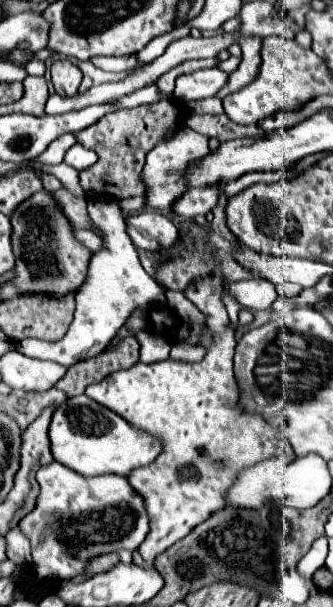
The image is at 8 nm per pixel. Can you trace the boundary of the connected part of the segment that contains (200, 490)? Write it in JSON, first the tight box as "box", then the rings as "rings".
{"box":[86,276,292,562],"rings":[[[202,276],[198,280],[192,280],[184,290],[186,298],[192,300],[206,314],[206,324],[213,334],[213,342],[206,356],[198,364],[176,362],[176,360],[164,360],[154,364],[138,362],[132,368],[122,372],[118,370],[106,376],[102,382],[86,388],[86,396],[106,406],[108,410],[116,412],[118,416],[126,418],[126,422],[132,422],[136,430],[154,434],[154,438],[162,442],[162,454],[148,466],[132,470],[128,476],[132,488],[142,496],[150,518],[150,532],[146,534],[144,542],[138,546],[140,556],[148,562],[154,560],[164,550],[168,550],[174,542],[190,534],[194,526],[202,524],[214,512],[218,512],[226,504],[226,492],[234,484],[236,474],[240,470],[254,466],[266,458],[278,456],[282,452],[292,454],[290,444],[286,440],[280,440],[278,432],[266,420],[244,414],[238,408],[238,388],[232,367],[237,342],[234,338],[234,330],[228,327],[230,320],[222,302],[224,292],[226,292],[226,284],[224,278],[220,276]]]}

